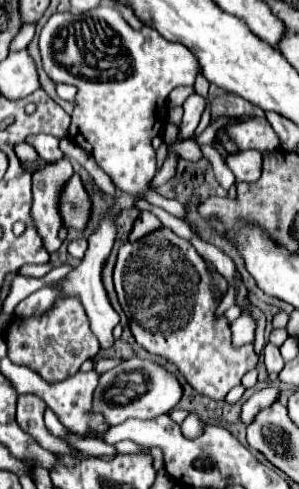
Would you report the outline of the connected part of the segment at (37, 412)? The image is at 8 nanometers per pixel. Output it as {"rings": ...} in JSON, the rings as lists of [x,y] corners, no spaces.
{"rings":[[[20,394],[18,408],[16,408],[16,420],[18,420],[20,428],[24,432],[28,432],[48,452],[76,454],[78,458],[86,458],[86,454],[72,450],[66,442],[48,434],[48,430],[44,426],[44,410],[46,410],[46,402],[42,398],[38,398],[36,394]]]}

